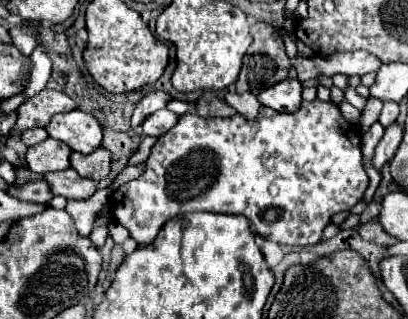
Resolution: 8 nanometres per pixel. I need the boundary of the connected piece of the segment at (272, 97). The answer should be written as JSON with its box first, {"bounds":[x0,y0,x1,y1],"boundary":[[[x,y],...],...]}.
{"bounds":[258,79,302,113],"boundary":[[[284,79],[262,91],[258,101],[280,113],[294,113],[302,103],[302,85],[298,79]]]}

